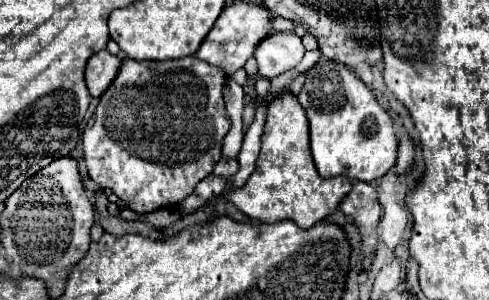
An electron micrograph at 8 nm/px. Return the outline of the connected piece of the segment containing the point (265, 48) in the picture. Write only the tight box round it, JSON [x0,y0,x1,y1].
[254,32,304,78]

